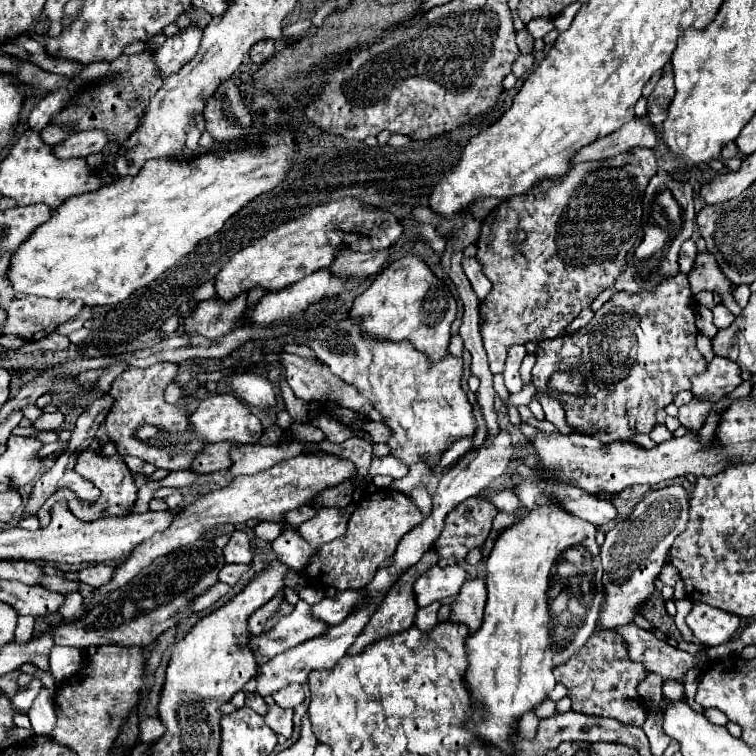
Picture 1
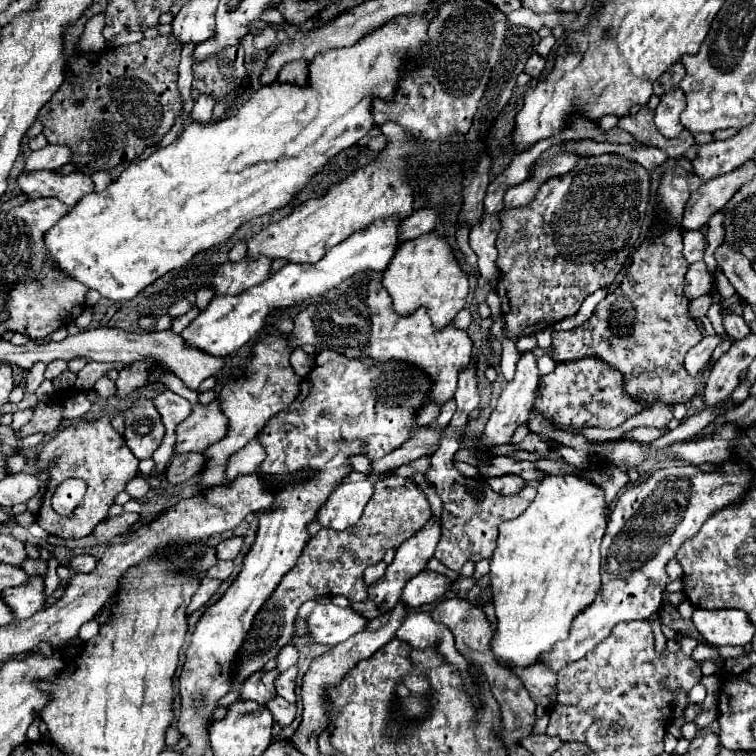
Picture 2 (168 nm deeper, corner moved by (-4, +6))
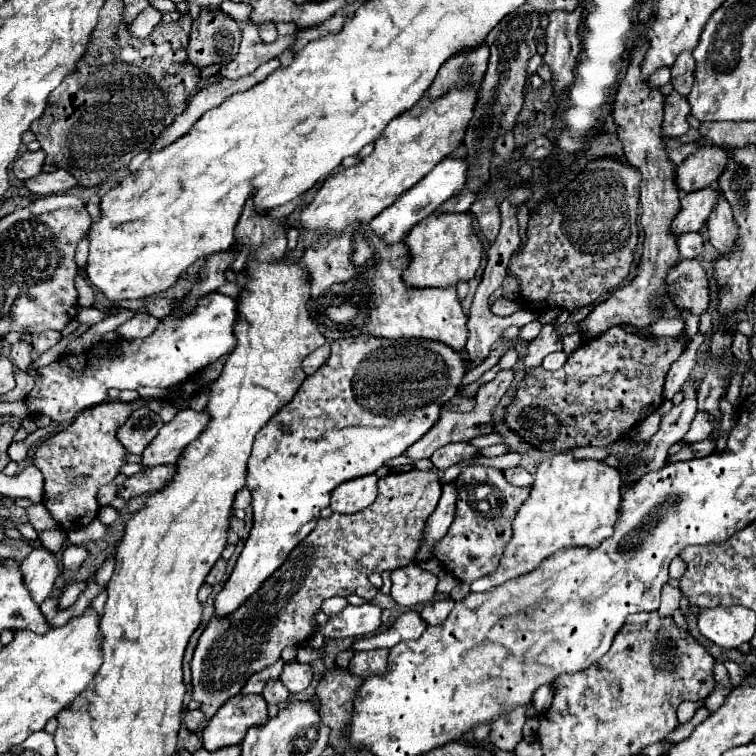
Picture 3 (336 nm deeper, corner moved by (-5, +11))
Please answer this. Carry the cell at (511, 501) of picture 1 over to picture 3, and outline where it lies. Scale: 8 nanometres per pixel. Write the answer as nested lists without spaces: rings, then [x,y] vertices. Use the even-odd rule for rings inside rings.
[[[512,468],[512,470],[504,470],[506,480],[514,486],[532,486],[532,476],[524,470],[524,468]]]

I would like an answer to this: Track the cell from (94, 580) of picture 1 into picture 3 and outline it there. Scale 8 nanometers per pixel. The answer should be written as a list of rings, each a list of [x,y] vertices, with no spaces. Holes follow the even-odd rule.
[[[66,546],[62,554],[62,564],[68,570],[78,570],[86,558],[88,558],[88,550],[84,546]]]

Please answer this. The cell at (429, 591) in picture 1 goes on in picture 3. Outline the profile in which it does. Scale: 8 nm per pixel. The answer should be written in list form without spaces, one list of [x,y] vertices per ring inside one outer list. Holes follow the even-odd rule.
[[[408,564],[392,572],[392,590],[390,596],[402,606],[414,606],[434,600],[438,578],[420,568],[418,564]]]

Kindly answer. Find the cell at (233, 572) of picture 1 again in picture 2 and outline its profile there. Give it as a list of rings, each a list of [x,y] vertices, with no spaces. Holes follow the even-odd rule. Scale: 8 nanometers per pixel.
[[[217,561],[217,563],[207,571],[207,577],[225,581],[231,573],[233,573],[233,561]]]

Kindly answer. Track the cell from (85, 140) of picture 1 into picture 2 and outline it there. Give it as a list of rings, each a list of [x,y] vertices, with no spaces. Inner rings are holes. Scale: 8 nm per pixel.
[[[47,145],[39,151],[33,151],[23,167],[23,173],[33,173],[33,171],[55,171],[61,165],[69,163],[71,159],[71,149],[69,147],[59,147],[59,145]]]

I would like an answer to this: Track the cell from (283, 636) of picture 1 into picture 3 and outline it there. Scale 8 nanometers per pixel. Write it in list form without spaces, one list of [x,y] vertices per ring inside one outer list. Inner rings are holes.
[[[374,604],[362,606],[346,606],[342,612],[328,616],[324,626],[324,636],[328,638],[350,638],[350,636],[366,636],[380,628],[380,608]]]

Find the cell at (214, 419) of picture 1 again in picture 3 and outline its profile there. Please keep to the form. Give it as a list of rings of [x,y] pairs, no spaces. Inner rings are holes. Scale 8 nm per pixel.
[[[190,408],[180,410],[174,420],[164,424],[152,440],[152,444],[142,452],[142,464],[144,466],[156,466],[156,464],[168,464],[176,462],[184,448],[196,440],[204,428],[210,424],[208,412],[194,412]]]

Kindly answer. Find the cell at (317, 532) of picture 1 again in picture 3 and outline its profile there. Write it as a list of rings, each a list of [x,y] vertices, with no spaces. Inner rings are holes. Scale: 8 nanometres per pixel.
[[[368,474],[340,484],[332,492],[332,502],[330,502],[332,512],[354,514],[368,508],[376,500],[376,482],[378,482],[378,476]]]

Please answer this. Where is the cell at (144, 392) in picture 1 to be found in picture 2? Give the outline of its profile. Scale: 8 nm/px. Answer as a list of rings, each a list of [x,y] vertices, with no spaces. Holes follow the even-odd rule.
[[[151,399],[135,401],[135,405],[125,411],[123,437],[127,441],[127,447],[137,459],[151,459],[163,435],[165,435],[165,427]]]

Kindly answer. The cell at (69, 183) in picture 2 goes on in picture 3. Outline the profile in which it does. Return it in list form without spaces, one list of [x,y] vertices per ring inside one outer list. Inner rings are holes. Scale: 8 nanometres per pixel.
[[[58,168],[54,172],[40,172],[38,176],[28,178],[24,184],[32,194],[38,194],[38,196],[62,194],[62,192],[68,192],[74,186],[78,186],[76,180],[72,180],[72,176],[68,176],[68,172],[62,168]]]

